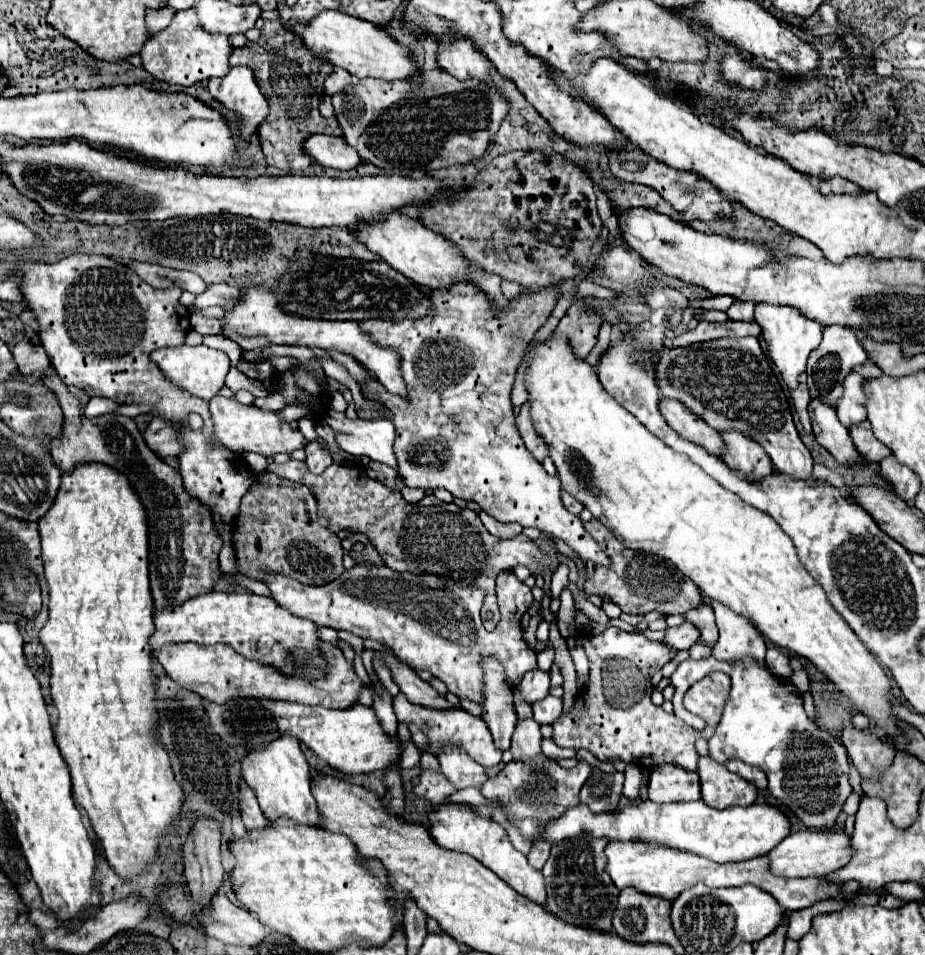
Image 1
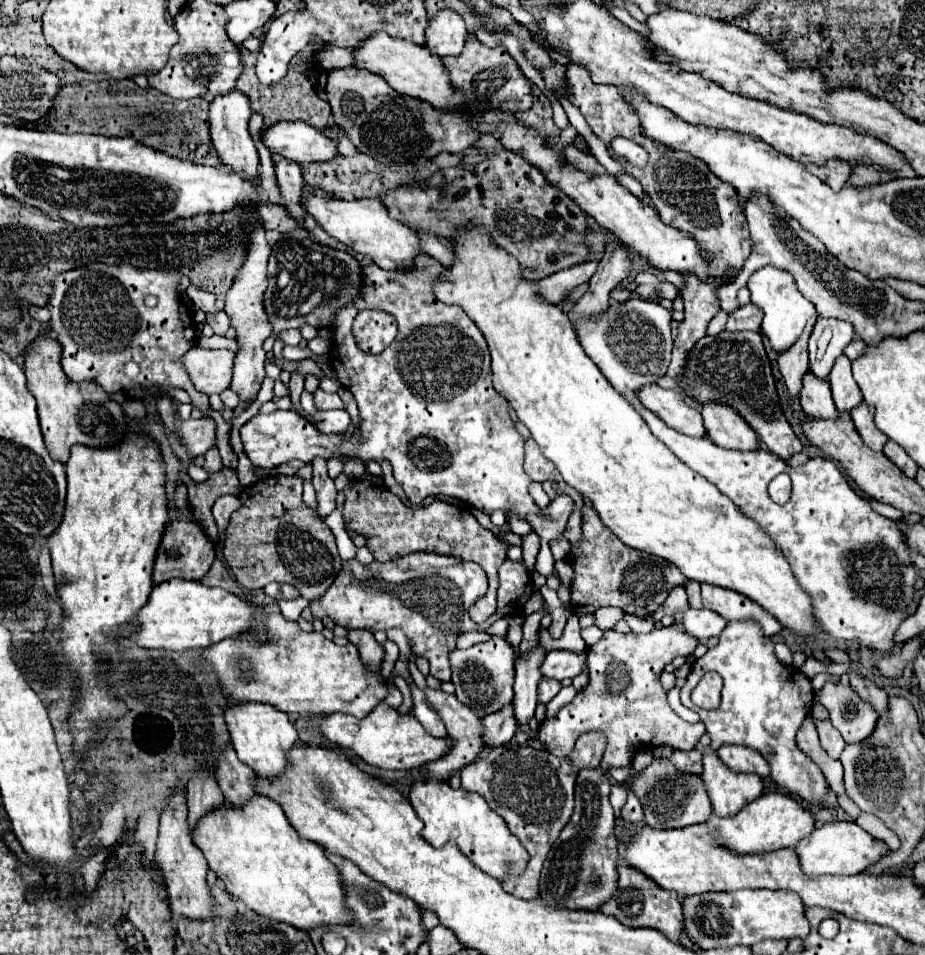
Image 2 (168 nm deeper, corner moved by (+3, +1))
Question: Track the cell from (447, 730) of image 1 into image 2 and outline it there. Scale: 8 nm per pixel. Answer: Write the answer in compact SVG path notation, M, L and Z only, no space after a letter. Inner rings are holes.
M512 705L504 707L498 713L482 717L482 727L484 727L484 749L496 749L508 743L516 733L516 719Z

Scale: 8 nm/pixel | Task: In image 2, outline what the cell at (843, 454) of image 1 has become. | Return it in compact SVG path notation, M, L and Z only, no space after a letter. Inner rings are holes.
M806 373L806 377L804 377L804 387L800 391L800 405L802 405L802 411L810 419L836 419L836 417L840 417L834 407L834 401L832 401L828 381L816 379L812 373Z

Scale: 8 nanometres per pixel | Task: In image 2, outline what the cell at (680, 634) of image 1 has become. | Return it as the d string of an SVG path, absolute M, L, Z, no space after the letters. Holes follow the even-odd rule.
M686 609L682 627L688 635L696 637L698 641L704 641L714 635L720 635L722 629L726 627L726 621L718 613L712 613L710 609Z

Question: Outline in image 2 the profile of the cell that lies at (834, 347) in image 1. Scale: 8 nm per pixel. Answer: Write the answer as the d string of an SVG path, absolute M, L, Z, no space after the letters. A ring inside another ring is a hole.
M818 317L814 331L808 341L810 353L810 371L818 379L826 379L836 357L842 355L844 347L856 339L856 333L850 323L840 319L822 319Z

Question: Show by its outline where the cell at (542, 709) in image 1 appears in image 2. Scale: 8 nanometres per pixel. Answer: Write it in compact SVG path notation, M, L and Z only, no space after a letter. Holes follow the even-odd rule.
M542 679L540 681L540 685L538 685L538 703L542 703L542 705L548 705L554 697L556 697L556 693L560 691L560 681L554 681L554 679Z

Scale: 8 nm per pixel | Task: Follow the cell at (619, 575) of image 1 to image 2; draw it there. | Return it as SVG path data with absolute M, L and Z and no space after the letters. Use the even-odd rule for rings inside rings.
M588 507L582 509L582 553L572 563L572 567L574 581L570 593L576 615L594 613L598 607L614 605L620 607L624 613L648 617L674 587L684 587L688 581L668 561L624 545L608 527L602 525L594 509Z

